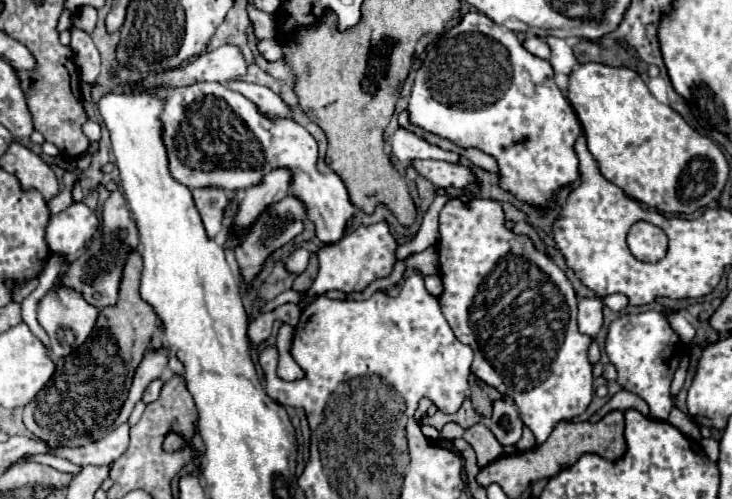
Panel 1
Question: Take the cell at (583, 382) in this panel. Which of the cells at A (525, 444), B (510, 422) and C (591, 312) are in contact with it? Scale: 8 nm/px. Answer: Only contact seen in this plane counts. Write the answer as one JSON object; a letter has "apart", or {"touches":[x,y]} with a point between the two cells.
{"A":{"touches":[532,433]},"B":{"touches":[517,408]},"C":{"touches":[577,322]}}

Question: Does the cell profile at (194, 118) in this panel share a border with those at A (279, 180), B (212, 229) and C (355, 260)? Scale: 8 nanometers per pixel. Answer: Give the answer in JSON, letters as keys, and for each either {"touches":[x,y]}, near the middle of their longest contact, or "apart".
{"A":{"touches":[273,169]},"B":{"touches":[211,185]},"C":{"touches":[337,241]}}

